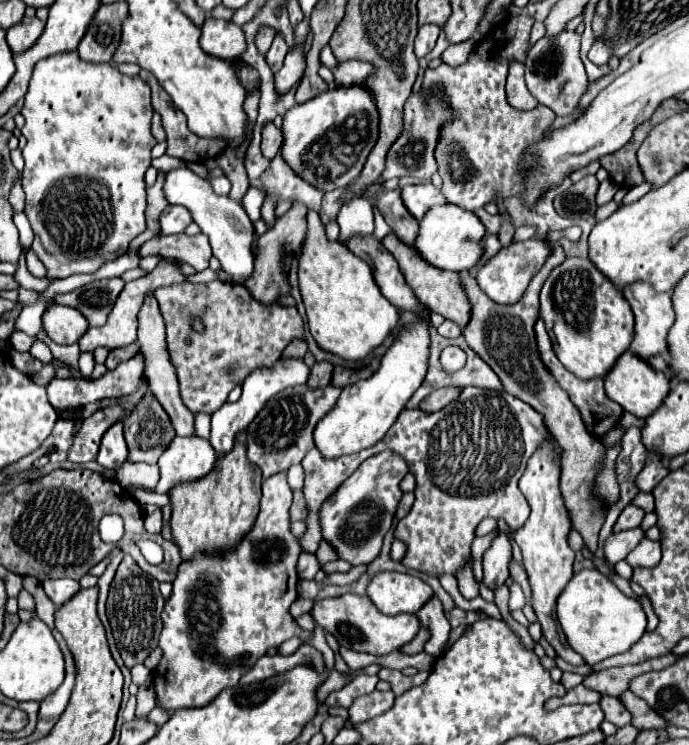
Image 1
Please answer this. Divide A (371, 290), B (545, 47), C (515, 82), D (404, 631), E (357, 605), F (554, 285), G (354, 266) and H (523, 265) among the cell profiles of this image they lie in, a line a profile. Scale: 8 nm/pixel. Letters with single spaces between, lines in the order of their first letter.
A G
B
C
D E
F
H

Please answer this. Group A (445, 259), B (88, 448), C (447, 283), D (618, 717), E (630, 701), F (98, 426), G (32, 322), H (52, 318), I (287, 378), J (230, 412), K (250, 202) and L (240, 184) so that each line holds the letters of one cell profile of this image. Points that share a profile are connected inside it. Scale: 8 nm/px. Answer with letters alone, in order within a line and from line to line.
A
B F
C
D
E
G
H
I J
K
L

